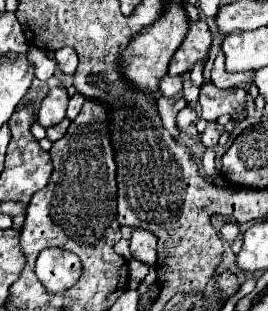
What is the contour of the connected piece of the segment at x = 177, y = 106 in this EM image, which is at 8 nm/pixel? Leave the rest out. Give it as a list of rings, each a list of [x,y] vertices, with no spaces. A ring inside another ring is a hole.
[[[181,94],[181,96],[175,96],[173,100],[169,100],[169,98],[165,98],[165,96],[161,96],[161,98],[157,100],[157,110],[159,110],[159,116],[161,116],[163,128],[169,130],[169,134],[171,134],[175,140],[181,138],[179,128],[175,128],[175,116],[177,116],[177,112],[179,112],[181,108],[185,108],[185,106],[187,106],[187,102],[183,100],[183,94]]]

